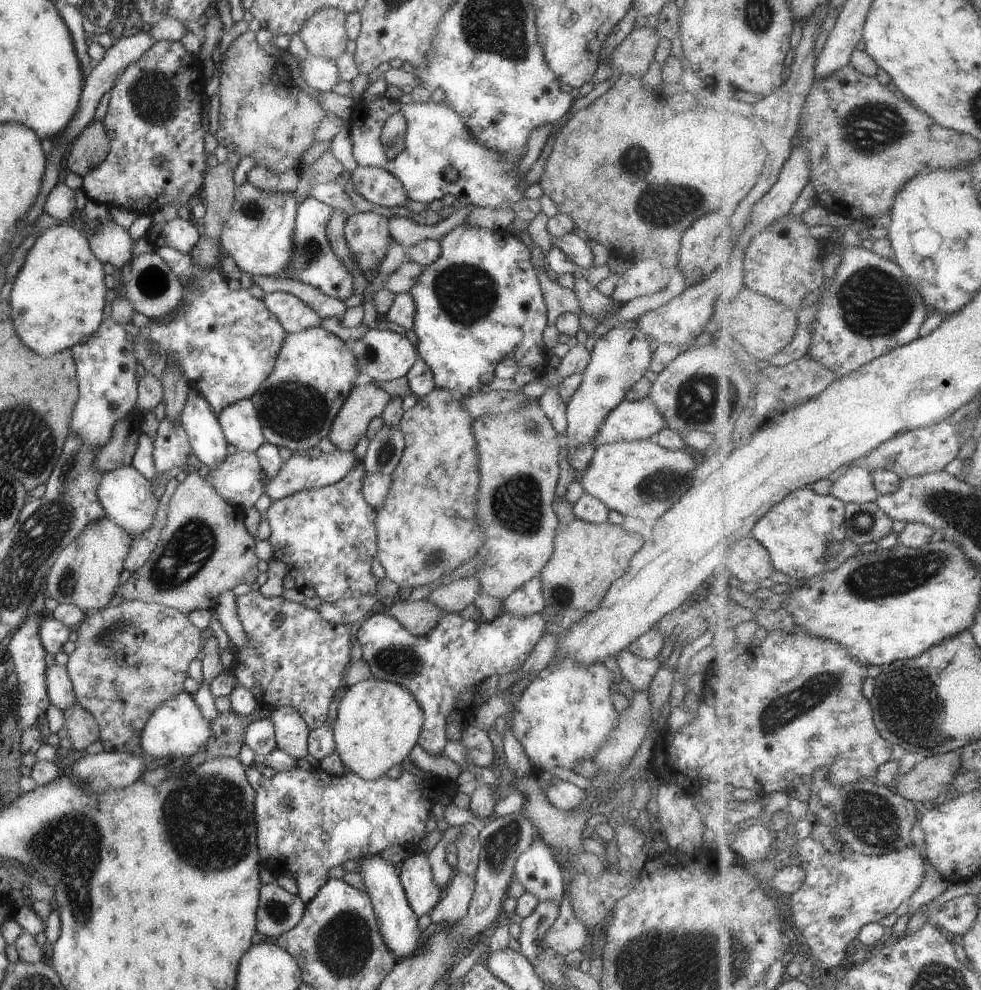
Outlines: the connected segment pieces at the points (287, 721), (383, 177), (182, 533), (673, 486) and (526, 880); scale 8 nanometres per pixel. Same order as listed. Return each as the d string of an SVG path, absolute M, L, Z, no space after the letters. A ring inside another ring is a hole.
M288 706L272 709L271 719L276 748L299 759L307 754L306 740L310 728L294 708Z
M357 166L350 172L349 181L355 192L374 205L393 208L407 204L404 186L386 170Z
M191 462L186 475L177 485L168 502L165 524L149 558L137 569L124 584L116 588L115 595L122 596L123 601L140 600L146 603L159 603L186 615L192 610L203 608L213 612L217 597L227 589L239 583L251 584L258 574L257 556L253 551L254 539L249 536L243 525L244 511L230 505L217 494L209 481L203 476L200 466Z
M648 438L613 441L595 446L588 467L578 476L578 482L583 493L597 497L608 510L653 522L686 493L696 464L699 464L699 456L686 446L666 449Z
M542 840L531 841L516 858L512 876L539 902L553 901L560 904L566 878L547 847Z

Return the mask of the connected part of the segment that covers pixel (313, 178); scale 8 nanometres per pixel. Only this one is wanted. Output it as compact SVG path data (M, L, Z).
M330 150L323 153L316 161L312 162L303 174L298 176L298 181L292 195L299 204L307 198L309 190L316 184L335 181L345 171L344 167L331 155Z

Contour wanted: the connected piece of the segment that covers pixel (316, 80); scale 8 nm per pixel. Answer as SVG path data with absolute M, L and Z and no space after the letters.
M308 55L300 60L300 73L307 86L329 91L338 80L338 68L333 59Z

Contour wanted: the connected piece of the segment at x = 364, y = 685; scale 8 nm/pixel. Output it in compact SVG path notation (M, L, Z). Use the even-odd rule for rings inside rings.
M369 678L347 687L342 696L332 725L334 749L341 762L359 778L372 781L385 774L394 764L403 762L417 745L423 715L413 695L401 685Z

